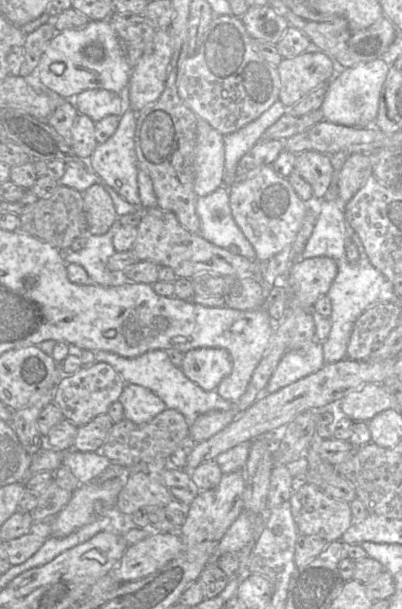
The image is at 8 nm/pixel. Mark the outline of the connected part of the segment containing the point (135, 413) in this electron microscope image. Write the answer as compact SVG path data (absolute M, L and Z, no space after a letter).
M126 383L118 401L123 405L124 417L136 424L150 421L167 406L151 390Z

